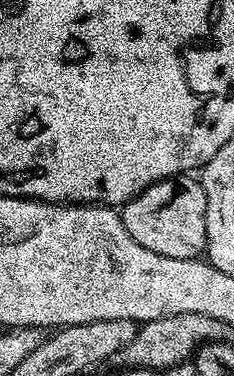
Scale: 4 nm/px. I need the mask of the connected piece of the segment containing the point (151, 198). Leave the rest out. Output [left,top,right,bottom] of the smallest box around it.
[119,175,208,259]

